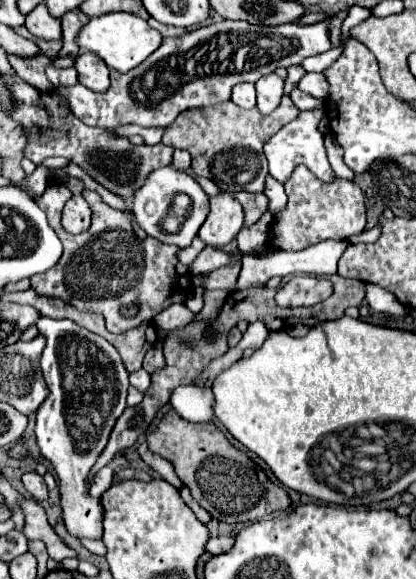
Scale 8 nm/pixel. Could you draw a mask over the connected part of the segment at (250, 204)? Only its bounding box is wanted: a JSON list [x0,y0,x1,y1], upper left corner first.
[233,191,267,227]

